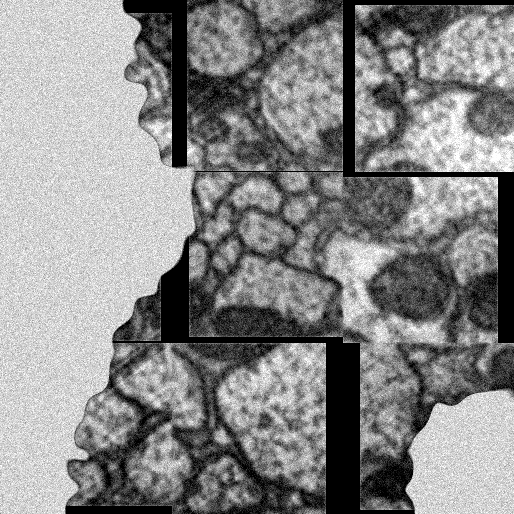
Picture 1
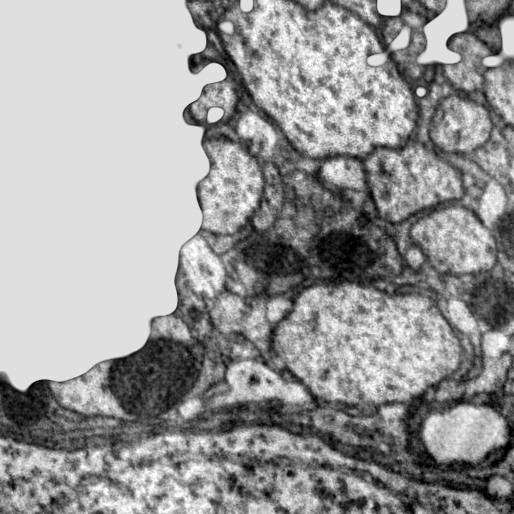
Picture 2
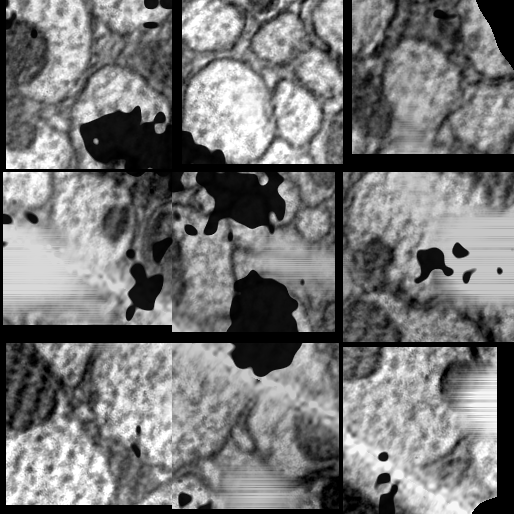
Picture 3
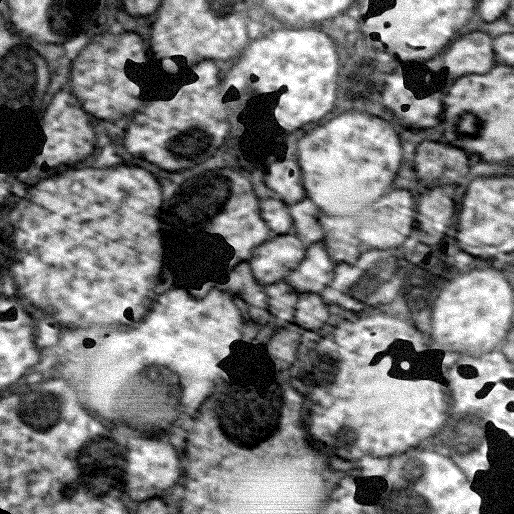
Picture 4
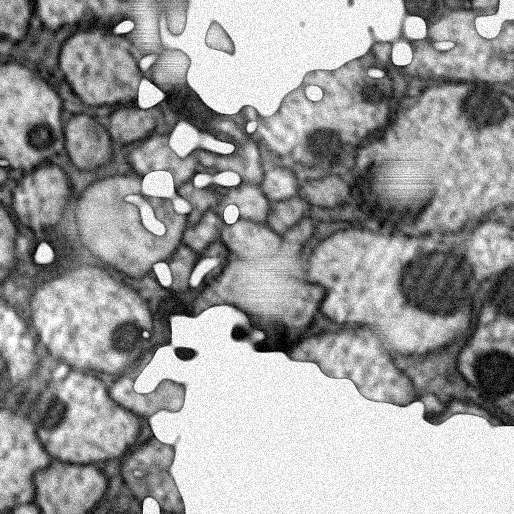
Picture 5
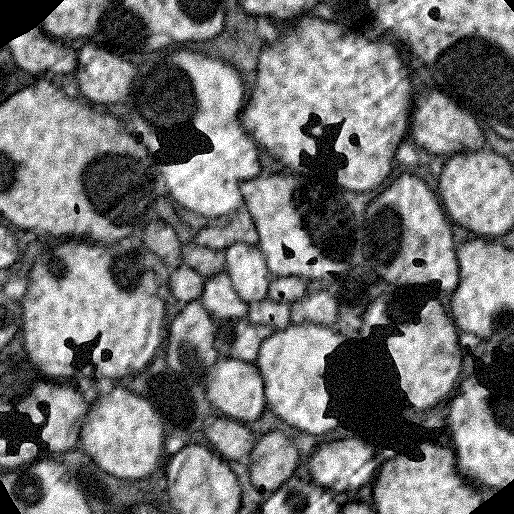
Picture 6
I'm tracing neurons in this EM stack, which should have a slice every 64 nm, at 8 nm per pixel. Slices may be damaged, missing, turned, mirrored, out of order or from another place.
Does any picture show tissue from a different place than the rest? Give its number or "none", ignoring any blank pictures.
2

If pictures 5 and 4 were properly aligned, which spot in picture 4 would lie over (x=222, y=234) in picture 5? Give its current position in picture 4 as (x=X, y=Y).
(x=294, y=237)

